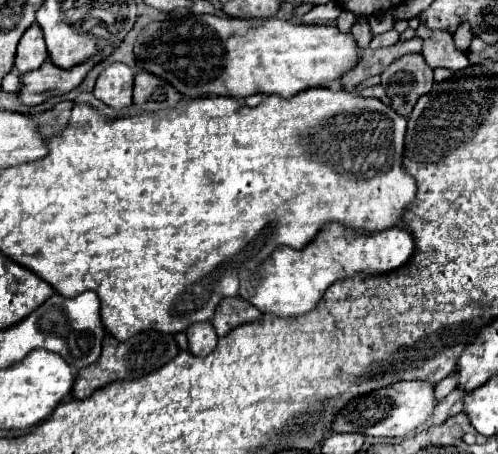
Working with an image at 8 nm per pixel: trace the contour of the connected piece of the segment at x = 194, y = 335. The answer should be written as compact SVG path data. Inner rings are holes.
M194 323L186 329L186 337L188 337L188 351L198 355L198 357L206 357L218 343L218 335L214 331L214 327L210 323Z

